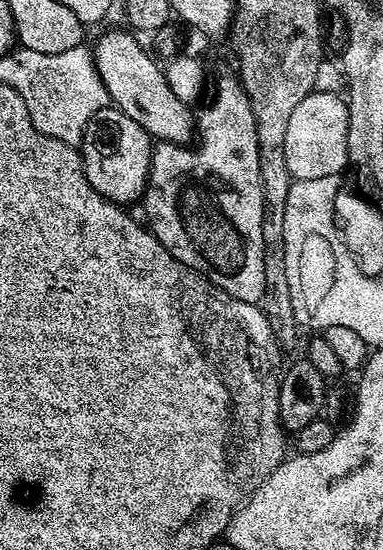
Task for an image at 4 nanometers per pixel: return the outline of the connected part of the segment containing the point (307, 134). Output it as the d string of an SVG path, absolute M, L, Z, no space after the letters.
M313 91L297 103L285 130L285 167L296 181L338 178L348 168L349 111L346 100L335 93Z

